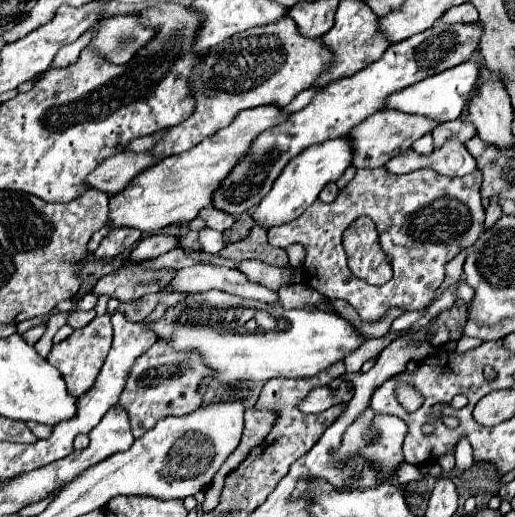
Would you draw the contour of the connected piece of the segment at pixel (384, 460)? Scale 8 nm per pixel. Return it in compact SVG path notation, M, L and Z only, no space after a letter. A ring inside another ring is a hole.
M372 409L364 411L364 415L360 415L352 427L346 429L344 439L342 439L342 447L336 451L336 459L342 461L346 455L354 455L356 451L362 453L372 465L376 465L380 469L380 475L386 477L390 475L398 463L404 461L402 457L402 441L406 435L406 423L394 415L374 415Z

